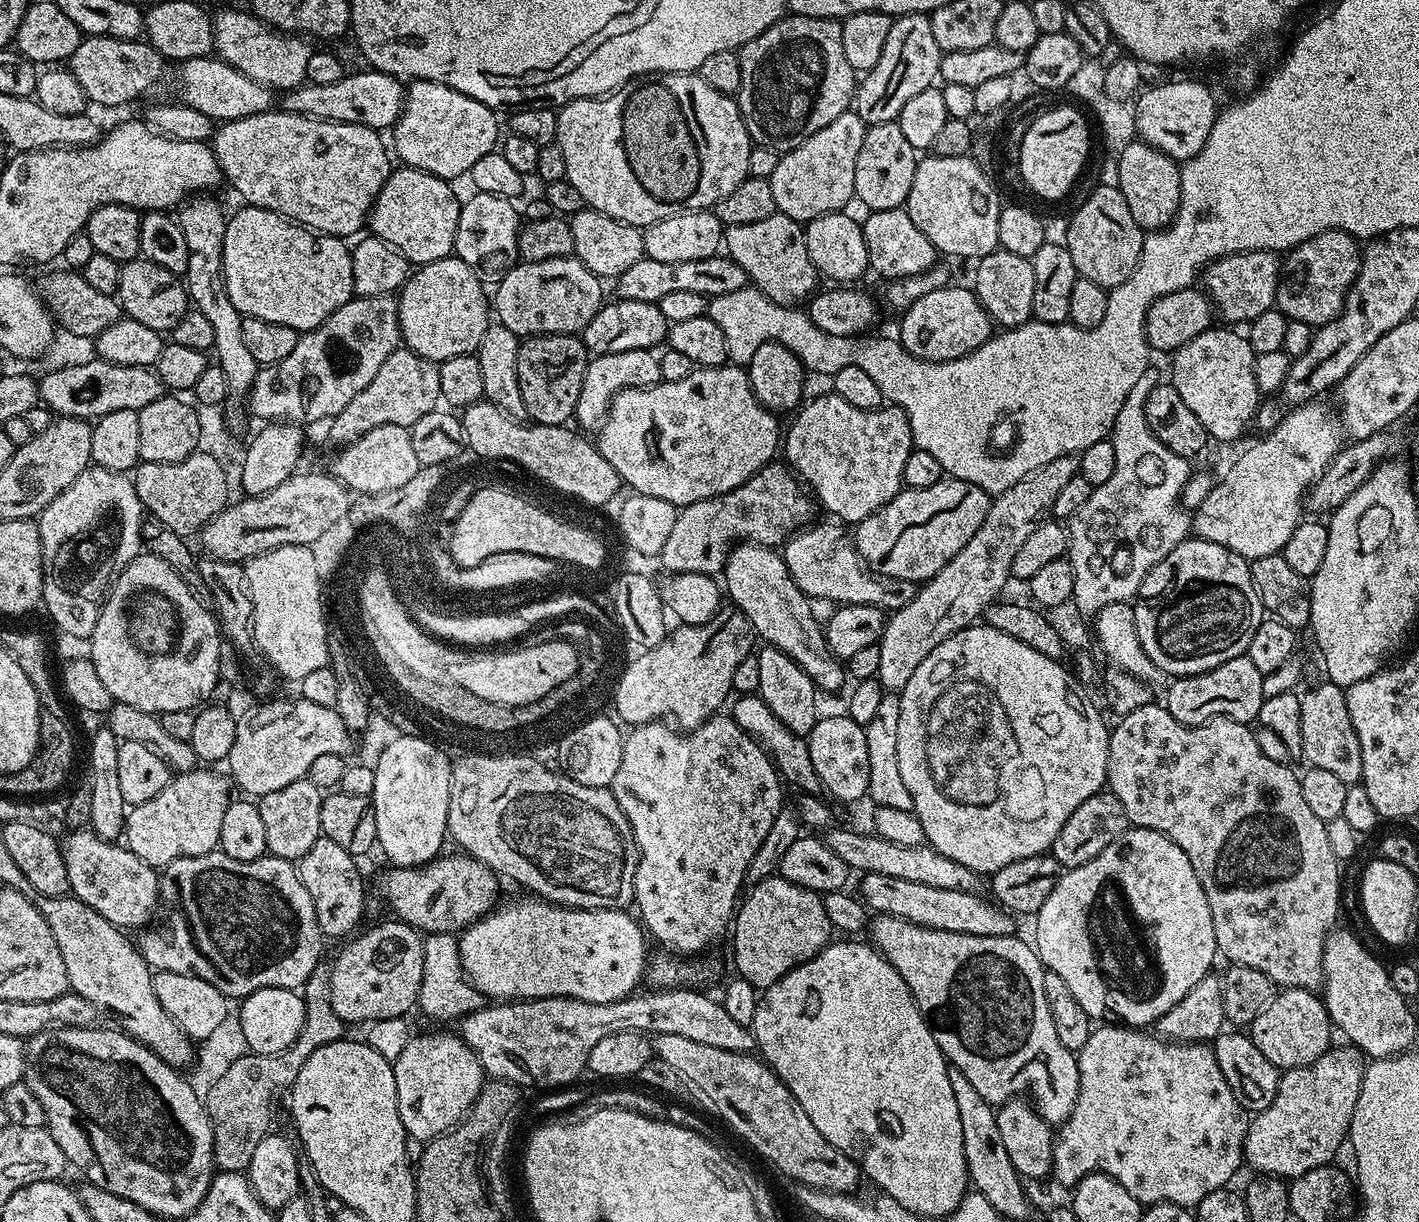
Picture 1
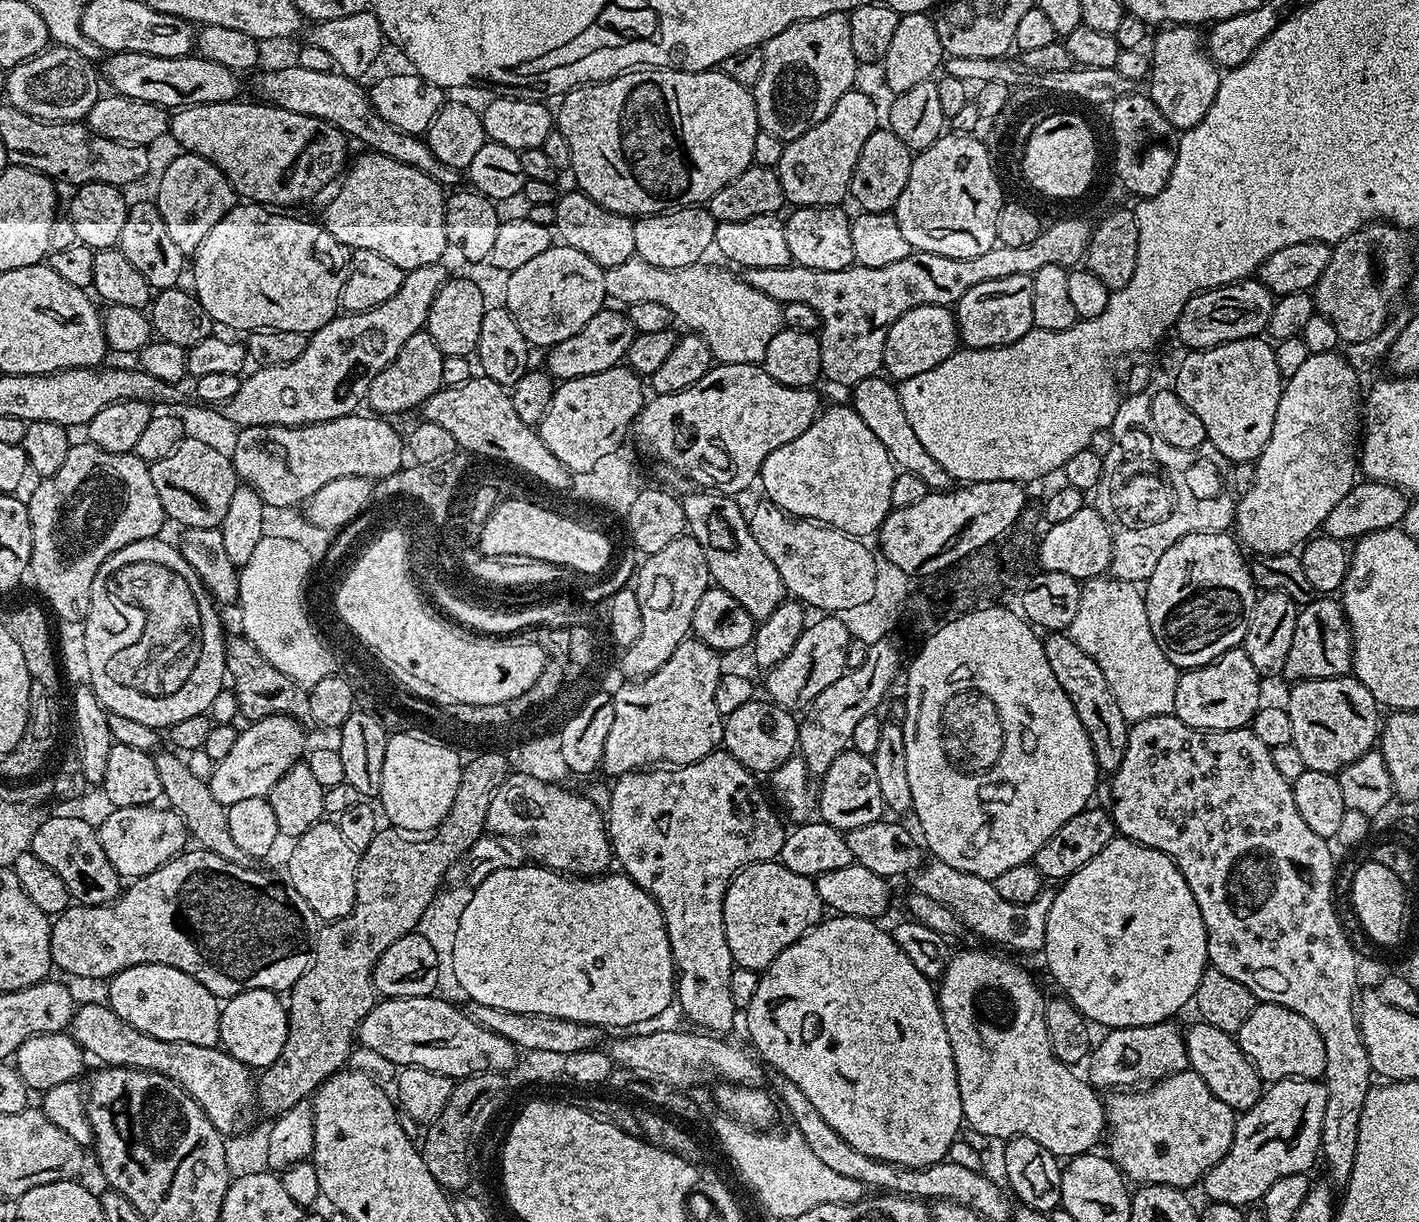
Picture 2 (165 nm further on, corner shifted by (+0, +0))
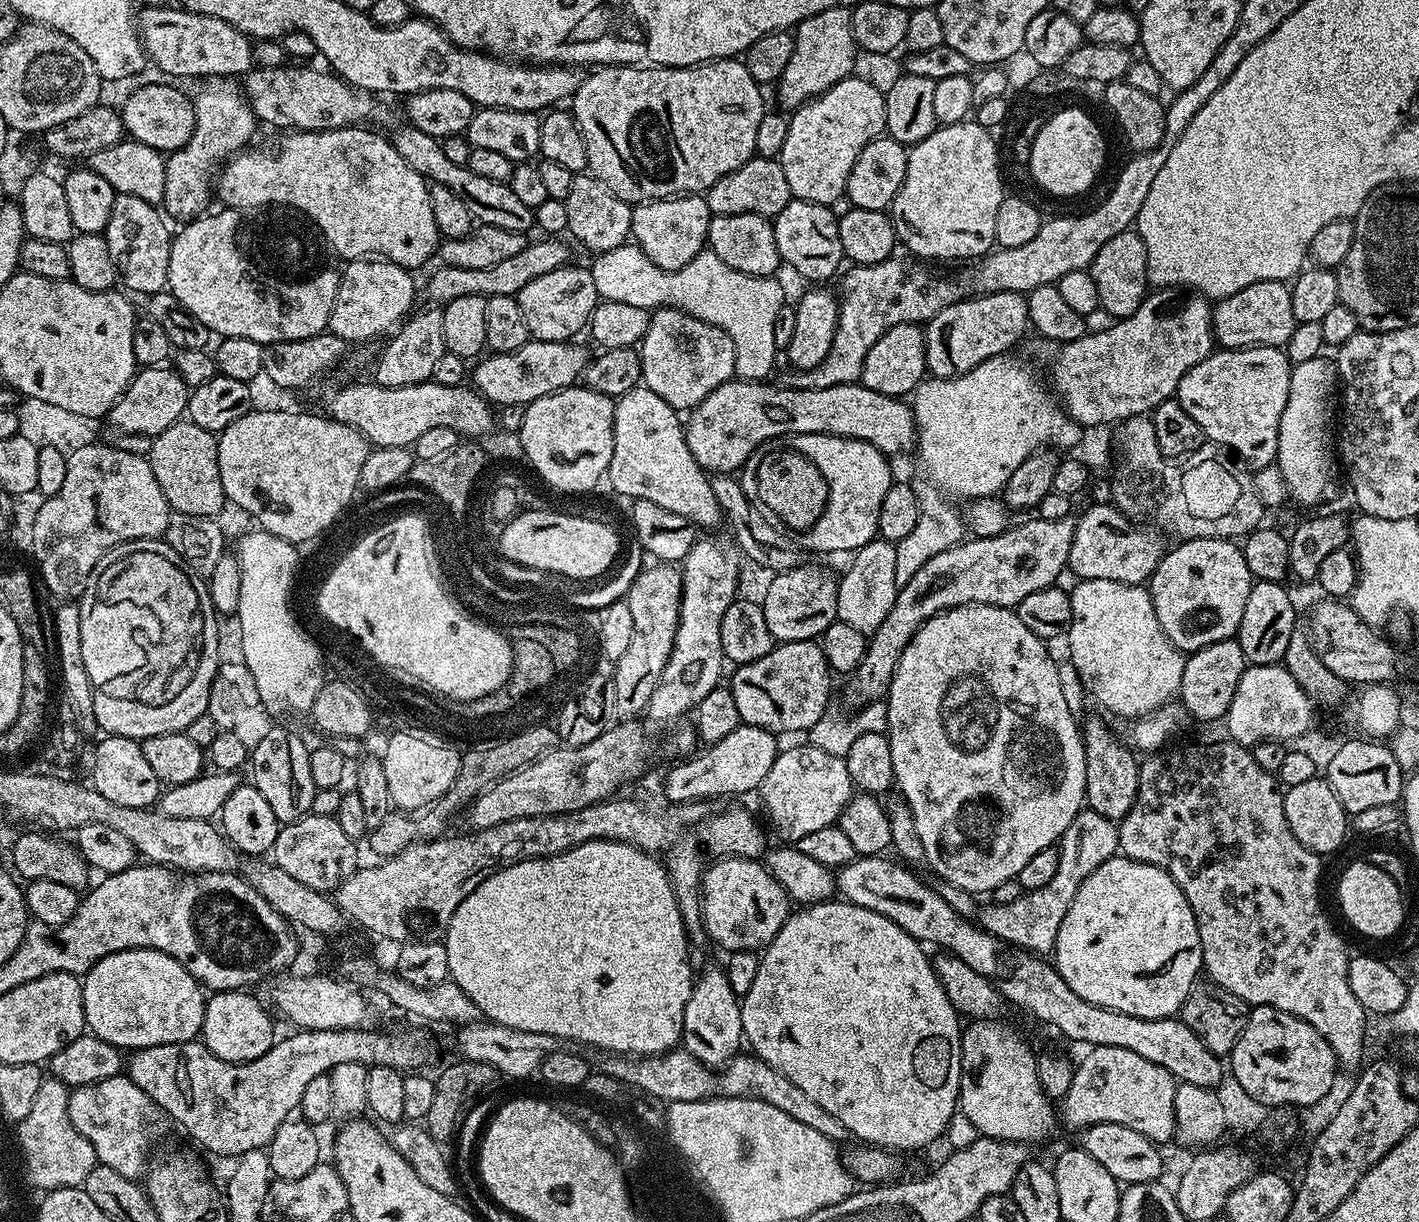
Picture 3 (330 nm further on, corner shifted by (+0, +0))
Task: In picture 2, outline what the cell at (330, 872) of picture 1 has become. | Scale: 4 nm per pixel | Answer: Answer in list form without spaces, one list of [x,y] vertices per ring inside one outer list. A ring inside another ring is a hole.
[[[321,822],[310,826],[310,830],[306,830],[306,834],[295,837],[292,849],[288,852],[288,876],[287,883],[291,884],[294,890],[298,890],[298,894],[302,894],[302,902],[306,902],[306,906],[310,906],[313,917],[320,922],[331,922],[341,920],[350,914],[350,910],[354,910],[354,902],[356,901],[356,861],[358,854],[354,850],[350,850],[350,846],[342,838],[342,830],[338,830],[335,822]]]

